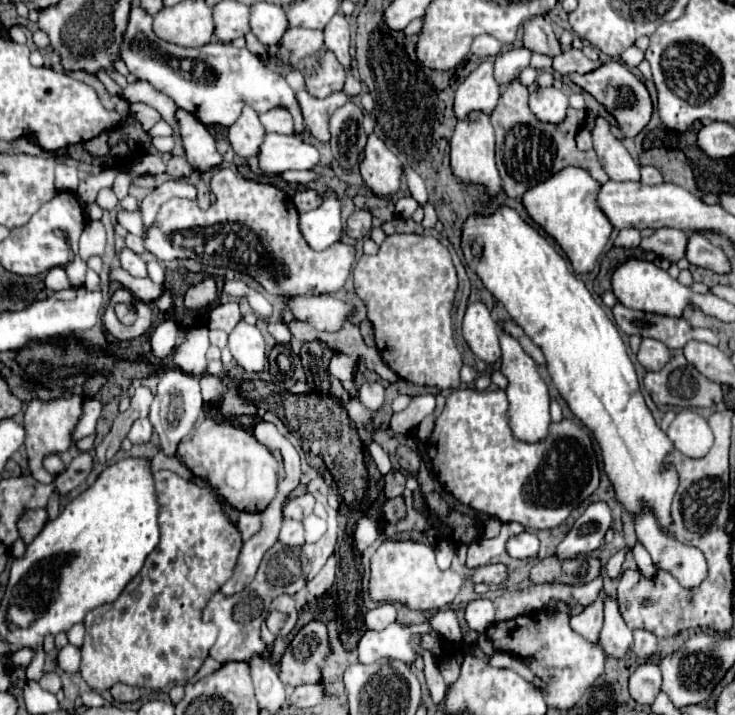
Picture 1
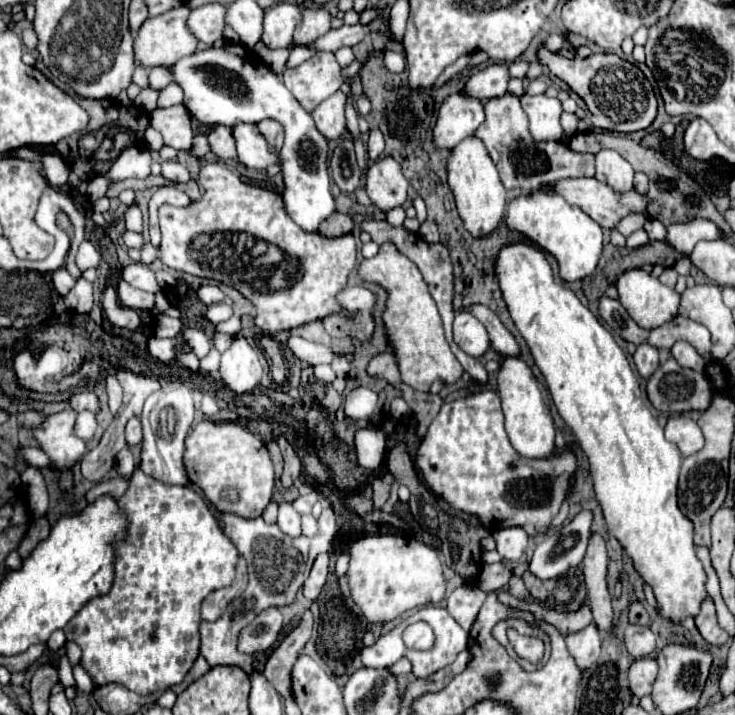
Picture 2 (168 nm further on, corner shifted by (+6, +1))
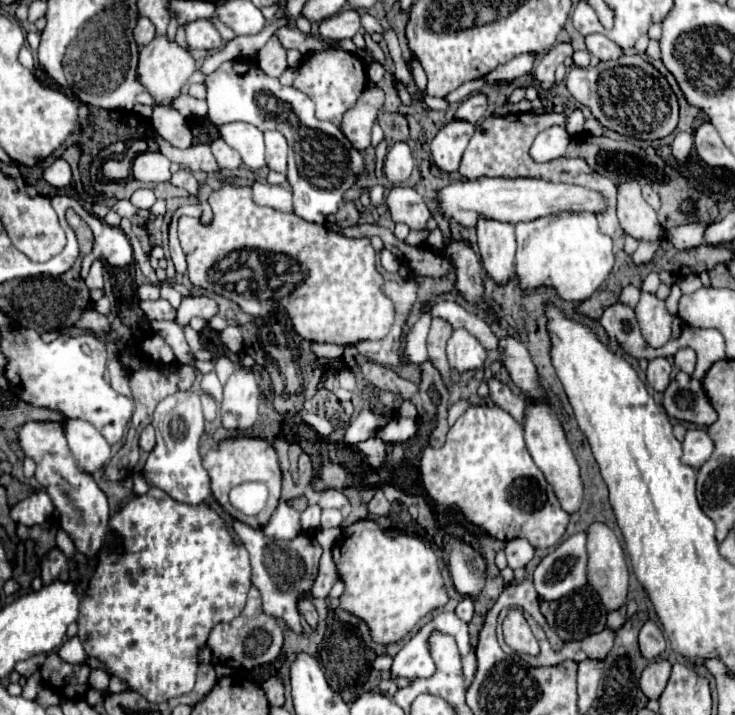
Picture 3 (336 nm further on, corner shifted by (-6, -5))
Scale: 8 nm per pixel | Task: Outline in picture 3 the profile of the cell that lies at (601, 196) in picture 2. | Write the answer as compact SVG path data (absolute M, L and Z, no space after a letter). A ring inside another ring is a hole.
M478 178L462 180L440 190L440 208L444 216L464 224L476 226L480 216L500 220L500 222L526 222L540 216L558 214L558 212L594 212L600 214L606 210L606 198L602 192L580 188L576 184L552 184L536 178Z

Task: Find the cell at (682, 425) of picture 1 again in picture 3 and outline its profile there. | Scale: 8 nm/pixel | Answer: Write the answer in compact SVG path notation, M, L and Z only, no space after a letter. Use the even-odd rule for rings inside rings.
M688 428L682 448L684 448L682 462L692 468L700 468L710 458L714 444L704 428Z

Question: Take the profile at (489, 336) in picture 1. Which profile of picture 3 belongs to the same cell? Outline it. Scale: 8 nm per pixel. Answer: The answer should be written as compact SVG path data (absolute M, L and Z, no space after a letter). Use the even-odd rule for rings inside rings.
M464 328L452 332L446 354L448 354L448 362L452 364L452 368L456 368L460 372L482 368L486 362L486 356L488 356L488 352L480 344L480 340L476 340L476 336L472 336Z

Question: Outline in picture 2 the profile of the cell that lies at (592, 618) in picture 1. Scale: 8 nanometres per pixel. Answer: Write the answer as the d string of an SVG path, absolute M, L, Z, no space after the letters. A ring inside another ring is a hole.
M594 624L584 628L580 634L568 634L568 638L566 638L568 652L572 654L572 658L576 660L578 668L582 672L588 670L600 656L600 642L602 642L602 638Z

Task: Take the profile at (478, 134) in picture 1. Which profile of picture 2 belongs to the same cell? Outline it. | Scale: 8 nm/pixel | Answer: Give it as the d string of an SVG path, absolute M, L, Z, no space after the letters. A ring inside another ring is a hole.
M468 136L464 138L464 142L452 148L448 158L448 184L456 196L456 206L464 222L464 228L474 238L490 236L504 220L508 192L504 190L494 162L488 158L488 152L478 138Z

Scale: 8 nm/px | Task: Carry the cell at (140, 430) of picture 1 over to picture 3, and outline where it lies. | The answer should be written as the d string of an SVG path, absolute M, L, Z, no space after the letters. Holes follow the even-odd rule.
M148 426L148 428L144 428L142 430L142 434L140 434L140 448L142 450L146 450L146 452L150 452L152 448L154 448L154 428L152 426Z

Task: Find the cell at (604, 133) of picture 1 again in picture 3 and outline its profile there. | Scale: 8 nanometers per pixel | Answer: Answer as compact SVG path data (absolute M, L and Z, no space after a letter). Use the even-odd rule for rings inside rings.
M624 180L618 184L618 220L624 232L636 240L658 240L664 236L654 208L642 198L638 180Z

